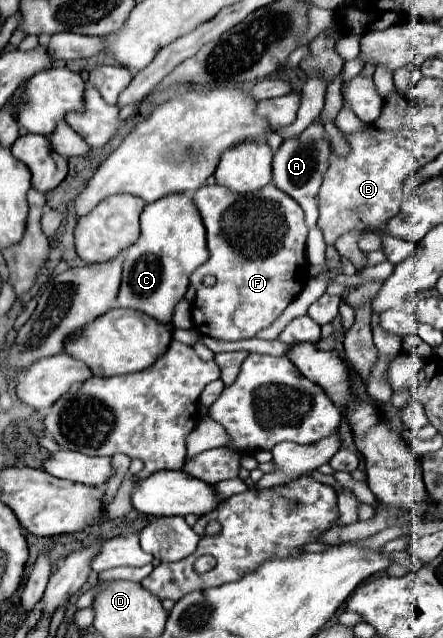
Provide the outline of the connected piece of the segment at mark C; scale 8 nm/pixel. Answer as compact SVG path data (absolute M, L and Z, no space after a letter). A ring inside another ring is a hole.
M171 193L171 197L147 203L141 213L139 241L125 255L117 307L137 309L159 321L171 321L175 303L189 287L189 275L207 259L205 225L189 195Z

